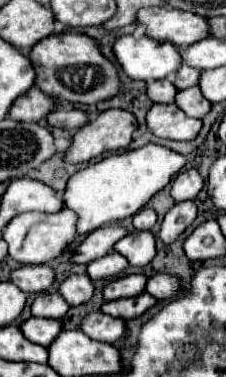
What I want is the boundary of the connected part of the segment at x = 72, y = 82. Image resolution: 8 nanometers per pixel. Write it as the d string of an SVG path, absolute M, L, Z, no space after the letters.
M69 30L51 34L35 44L29 56L35 64L37 86L57 98L69 100L73 104L97 104L125 92L119 68L101 54L97 40L89 38L87 34Z

